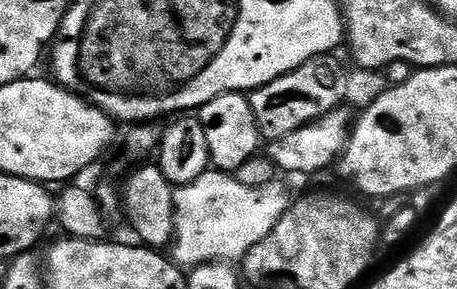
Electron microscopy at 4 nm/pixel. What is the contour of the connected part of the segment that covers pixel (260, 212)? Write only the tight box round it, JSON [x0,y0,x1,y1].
[171,168,290,268]

